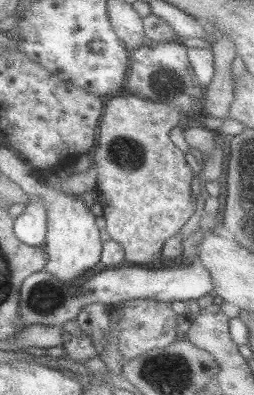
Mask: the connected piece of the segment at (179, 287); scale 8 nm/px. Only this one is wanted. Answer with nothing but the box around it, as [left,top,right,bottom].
[18,262,214,326]

